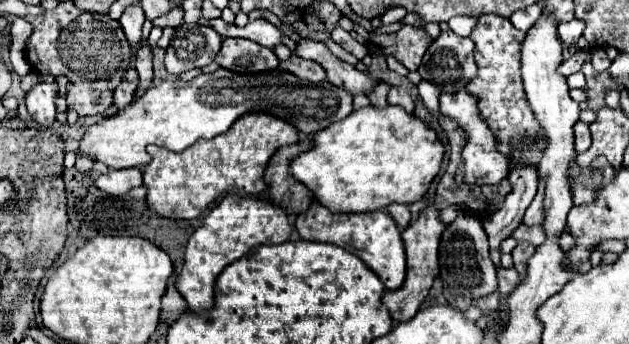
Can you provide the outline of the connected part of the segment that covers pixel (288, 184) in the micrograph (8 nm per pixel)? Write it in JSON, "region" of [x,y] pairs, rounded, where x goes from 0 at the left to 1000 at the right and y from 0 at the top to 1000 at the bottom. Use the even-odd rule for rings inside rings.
{"region":[[[494,401],[463,419],[463,424],[450,424],[428,465],[428,483],[421,494],[421,529],[428,541],[431,587],[466,622],[485,616],[491,605],[491,593],[498,587],[498,570],[479,529],[466,523],[456,483],[459,483],[463,459],[469,459],[475,442],[485,442],[491,430],[494,430]]]}

